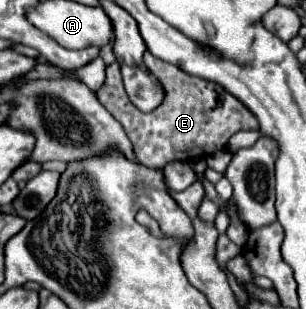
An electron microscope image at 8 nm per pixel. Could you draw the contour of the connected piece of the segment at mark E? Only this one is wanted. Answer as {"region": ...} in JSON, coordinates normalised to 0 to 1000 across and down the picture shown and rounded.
{"region":[[[490,165],[471,172],[471,204],[523,256],[542,294],[536,333],[503,359],[464,366],[425,333],[399,275],[392,210],[379,197],[346,217],[346,262],[333,288],[314,294],[314,314],[333,327],[333,340],[405,411],[418,450],[438,469],[444,515],[464,534],[529,553],[536,534],[556,521],[627,521],[634,508],[673,508],[739,482],[745,450],[778,424],[843,424],[837,379],[719,275],[654,249],[627,249],[575,210],[510,191]]]}

